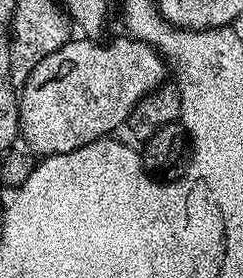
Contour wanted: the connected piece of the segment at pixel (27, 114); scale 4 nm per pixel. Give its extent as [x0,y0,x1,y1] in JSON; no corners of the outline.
[19,36,167,156]

